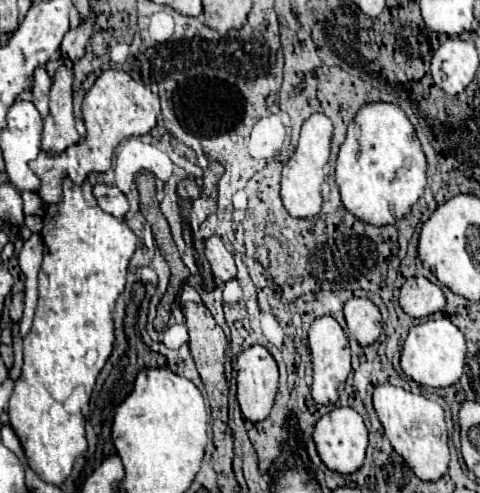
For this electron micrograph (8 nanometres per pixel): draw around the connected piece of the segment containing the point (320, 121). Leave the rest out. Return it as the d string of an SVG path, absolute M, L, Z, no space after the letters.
M322 113L310 115L302 125L296 153L284 165L280 179L280 195L290 217L314 217L320 213L322 209L320 187L324 183L324 171L330 159L330 141L332 141L332 121Z

